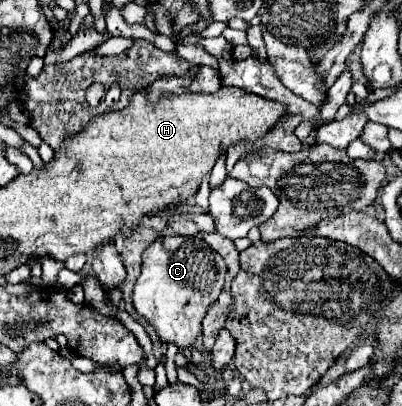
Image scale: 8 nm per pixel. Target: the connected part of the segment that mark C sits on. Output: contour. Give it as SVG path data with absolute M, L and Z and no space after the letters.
M161 236L143 252L141 274L133 286L133 306L153 324L163 342L173 342L181 350L185 350L201 334L201 320L209 304L215 302L215 298L221 294L225 274L225 260L213 248L209 248L201 236Z

